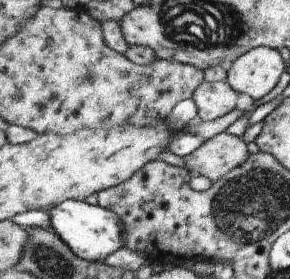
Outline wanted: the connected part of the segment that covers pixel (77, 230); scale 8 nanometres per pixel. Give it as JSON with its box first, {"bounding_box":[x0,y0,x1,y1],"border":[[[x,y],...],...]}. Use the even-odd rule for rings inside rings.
{"bounding_box":[50,199,128,261],"border":[[[72,199],[52,209],[50,214],[53,229],[71,245],[74,253],[88,261],[106,261],[128,243],[128,229],[112,209]]]}

